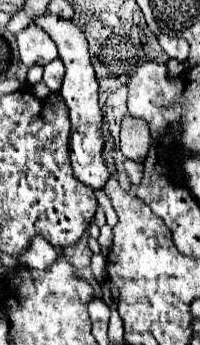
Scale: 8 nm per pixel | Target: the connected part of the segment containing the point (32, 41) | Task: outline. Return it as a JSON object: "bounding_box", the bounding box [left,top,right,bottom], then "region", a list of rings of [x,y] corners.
{"bounding_box":[17,24,57,68],"region":[[[29,24],[17,34],[17,44],[21,52],[21,62],[27,68],[37,66],[37,64],[45,66],[47,62],[57,58],[55,42],[49,38],[49,34],[39,30],[35,24]]]}

